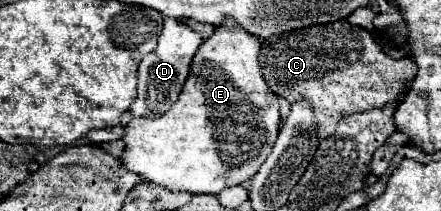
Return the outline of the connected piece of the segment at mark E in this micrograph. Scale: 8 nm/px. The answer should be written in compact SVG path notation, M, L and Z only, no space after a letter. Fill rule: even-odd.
M226 18L226 22L222 26L216 26L216 30L212 32L212 36L208 40L202 42L202 46L198 48L196 56L192 58L192 70L188 74L188 80L180 92L180 98L170 106L168 112L160 114L160 116L154 116L154 118L132 118L126 126L124 126L124 152L120 156L120 162L134 174L140 176L140 180L144 182L150 182L150 184L156 184L156 186L162 186L162 188L168 188L172 192L180 192L180 190L186 190L186 192L192 192L192 194L220 194L224 188L228 186L236 186L236 184L242 184L246 180L250 180L258 168L264 164L264 160L268 158L276 138L278 138L278 128L280 128L280 114L278 114L278 98L270 92L270 88L266 86L264 78L262 78L262 72L260 72L260 64L258 64L258 50L260 50L260 40L254 36L254 34L246 34L244 28L240 28L240 24L236 24L234 20Z

